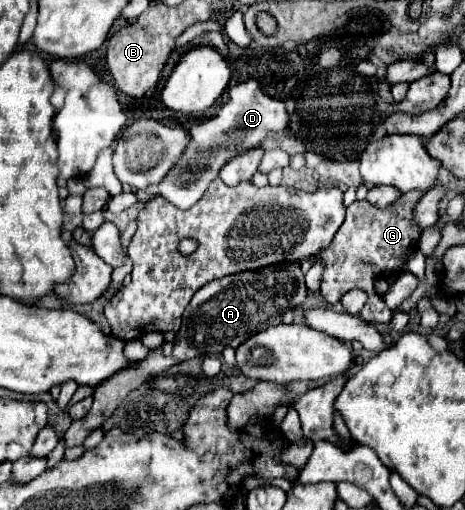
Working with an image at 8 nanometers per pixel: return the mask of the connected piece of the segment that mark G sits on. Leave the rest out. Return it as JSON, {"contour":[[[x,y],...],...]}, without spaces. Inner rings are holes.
{"contour":[[[409,191],[399,197],[397,203],[391,203],[385,209],[373,207],[367,201],[355,201],[347,207],[345,223],[339,227],[333,243],[321,253],[321,261],[325,263],[323,281],[321,281],[321,295],[327,303],[337,303],[349,289],[367,291],[369,301],[365,303],[361,317],[369,323],[389,323],[393,313],[375,293],[373,281],[383,277],[385,273],[399,271],[405,263],[405,253],[409,255],[415,251],[421,229],[413,221],[413,207],[421,199],[421,191]],[[373,263],[373,265],[371,265]]]}

